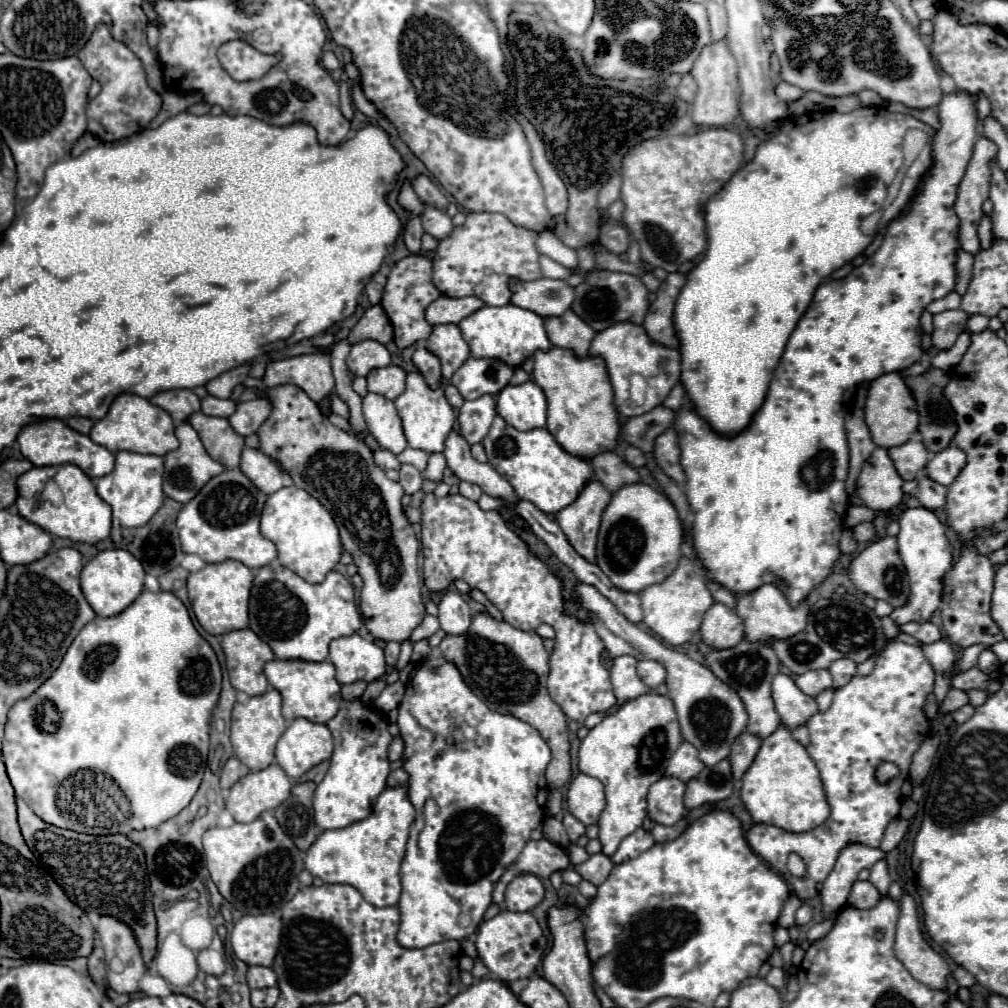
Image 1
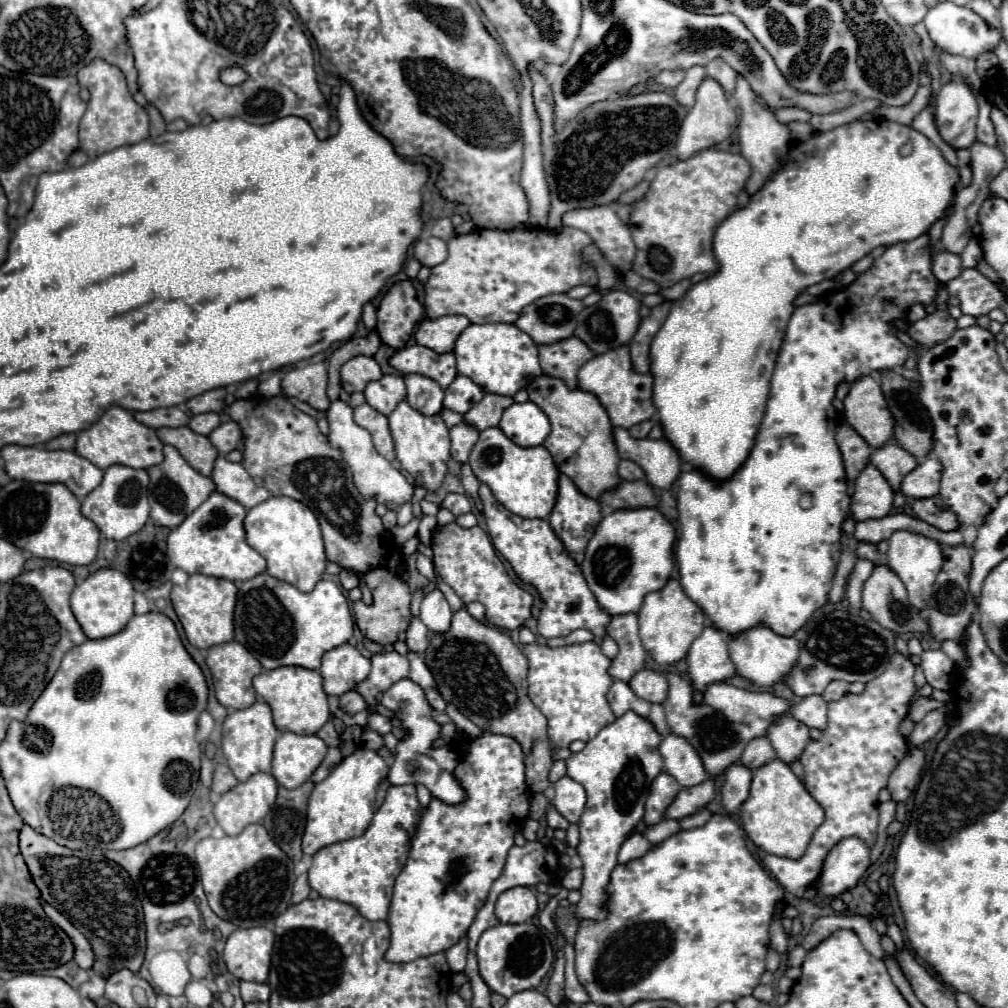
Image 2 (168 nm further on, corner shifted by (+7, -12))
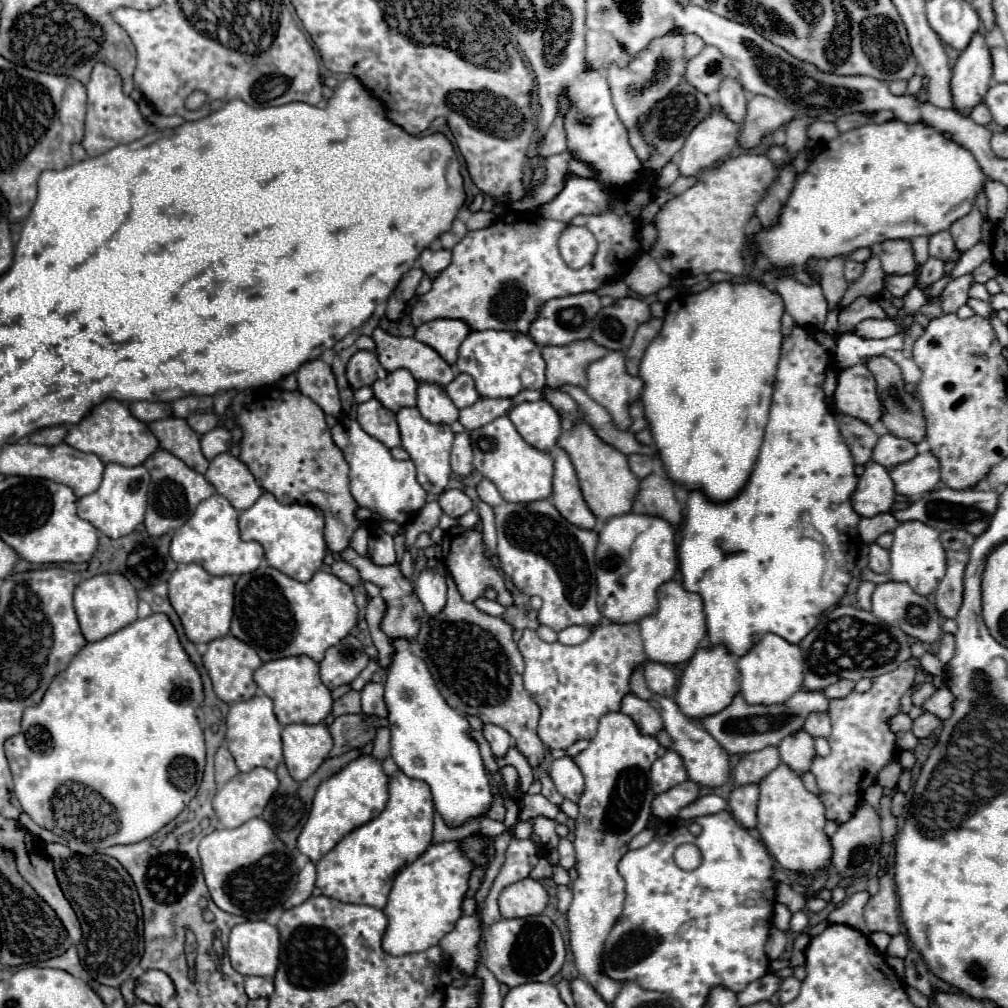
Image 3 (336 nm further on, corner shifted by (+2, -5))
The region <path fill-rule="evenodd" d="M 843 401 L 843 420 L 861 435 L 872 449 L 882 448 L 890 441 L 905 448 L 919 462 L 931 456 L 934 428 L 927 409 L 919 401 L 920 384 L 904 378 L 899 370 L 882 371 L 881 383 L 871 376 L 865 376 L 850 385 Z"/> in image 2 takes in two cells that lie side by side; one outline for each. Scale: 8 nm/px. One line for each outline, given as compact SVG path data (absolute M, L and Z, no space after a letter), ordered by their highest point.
M899 370L882 371L881 389L886 398L888 408L895 417L896 426L894 441L896 444L905 448L919 462L925 457L931 456L934 440L934 428L931 417L927 409L919 401L920 384L917 381L911 381L904 378Z
M865 376L850 385L843 401L843 420L861 435L872 449L882 448L894 441L896 420L888 408L881 385Z

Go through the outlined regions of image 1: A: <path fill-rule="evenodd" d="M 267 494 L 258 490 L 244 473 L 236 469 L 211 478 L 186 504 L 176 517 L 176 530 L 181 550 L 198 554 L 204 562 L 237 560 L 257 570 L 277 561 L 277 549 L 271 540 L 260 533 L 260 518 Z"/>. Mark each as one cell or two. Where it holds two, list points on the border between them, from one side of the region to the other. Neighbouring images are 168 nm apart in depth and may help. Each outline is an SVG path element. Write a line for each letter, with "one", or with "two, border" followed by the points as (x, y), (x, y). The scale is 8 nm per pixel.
A: one

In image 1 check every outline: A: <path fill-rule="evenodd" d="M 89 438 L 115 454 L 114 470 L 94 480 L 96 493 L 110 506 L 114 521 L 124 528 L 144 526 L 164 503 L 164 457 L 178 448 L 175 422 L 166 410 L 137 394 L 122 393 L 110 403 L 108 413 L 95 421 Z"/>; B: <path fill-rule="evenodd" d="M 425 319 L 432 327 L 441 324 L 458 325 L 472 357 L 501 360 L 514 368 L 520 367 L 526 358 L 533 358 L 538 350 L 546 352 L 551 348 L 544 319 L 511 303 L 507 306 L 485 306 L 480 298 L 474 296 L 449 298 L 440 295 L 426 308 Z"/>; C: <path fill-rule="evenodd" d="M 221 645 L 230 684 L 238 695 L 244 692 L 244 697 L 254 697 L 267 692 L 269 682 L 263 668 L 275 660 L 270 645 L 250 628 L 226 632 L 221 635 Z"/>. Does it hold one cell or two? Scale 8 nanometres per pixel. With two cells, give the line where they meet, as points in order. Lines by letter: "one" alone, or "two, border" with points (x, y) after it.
A: two, border (115, 455), (119, 451), (126, 450), (155, 454), (162, 457)
B: two, border (484, 305), (470, 313), (456, 324)
C: one

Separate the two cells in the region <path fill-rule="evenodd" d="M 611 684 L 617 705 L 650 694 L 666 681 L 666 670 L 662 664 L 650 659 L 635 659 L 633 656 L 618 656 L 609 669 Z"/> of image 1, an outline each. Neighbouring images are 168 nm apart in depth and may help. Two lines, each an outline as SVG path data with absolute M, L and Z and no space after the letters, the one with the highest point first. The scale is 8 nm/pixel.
M618 656L613 659L613 666L609 669L611 674L611 684L614 695L617 698L617 705L634 700L638 696L650 694L650 689L646 684L642 683L637 674L637 663L639 659L633 656Z
M639 659L637 674L650 689L658 689L666 681L666 670L662 664L650 659Z

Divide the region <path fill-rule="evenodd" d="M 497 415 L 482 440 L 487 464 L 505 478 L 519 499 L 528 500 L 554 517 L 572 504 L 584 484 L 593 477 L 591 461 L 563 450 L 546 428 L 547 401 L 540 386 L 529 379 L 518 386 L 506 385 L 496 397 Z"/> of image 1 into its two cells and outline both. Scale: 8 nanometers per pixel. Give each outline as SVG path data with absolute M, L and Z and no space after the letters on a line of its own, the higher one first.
M529 379L518 386L506 385L496 397L497 415L516 430L527 431L547 425L547 401L540 386Z
M496 415L488 435L482 440L482 447L486 452L487 464L510 483L519 499L532 502L552 517L572 504L584 484L593 477L591 461L568 454L546 427L520 431Z

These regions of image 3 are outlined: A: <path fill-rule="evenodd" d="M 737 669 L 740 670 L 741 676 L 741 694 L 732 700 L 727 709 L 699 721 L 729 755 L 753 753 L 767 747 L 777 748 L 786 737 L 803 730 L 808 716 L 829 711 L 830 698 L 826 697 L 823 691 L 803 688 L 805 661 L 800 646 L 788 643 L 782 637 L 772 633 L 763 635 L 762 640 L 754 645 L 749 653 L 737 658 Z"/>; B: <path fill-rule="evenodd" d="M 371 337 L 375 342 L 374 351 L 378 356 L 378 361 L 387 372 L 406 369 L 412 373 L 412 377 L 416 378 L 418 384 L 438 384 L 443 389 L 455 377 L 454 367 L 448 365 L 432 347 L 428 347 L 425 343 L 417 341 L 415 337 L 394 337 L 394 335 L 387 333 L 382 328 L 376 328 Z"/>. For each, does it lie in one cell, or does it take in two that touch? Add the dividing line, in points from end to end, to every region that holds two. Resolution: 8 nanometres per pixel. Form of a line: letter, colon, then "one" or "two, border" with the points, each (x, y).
A: two, border (803, 689), (790, 696), (783, 703), (775, 704), (750, 704), (741, 694)
B: one

